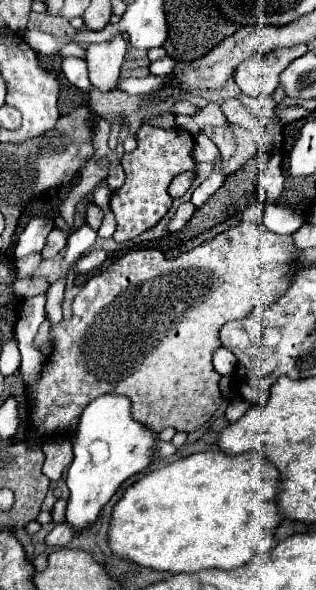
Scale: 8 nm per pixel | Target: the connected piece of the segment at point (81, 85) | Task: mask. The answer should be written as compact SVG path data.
M65 57L63 59L63 73L65 77L81 91L91 91L91 83L87 77L87 63L77 57Z

